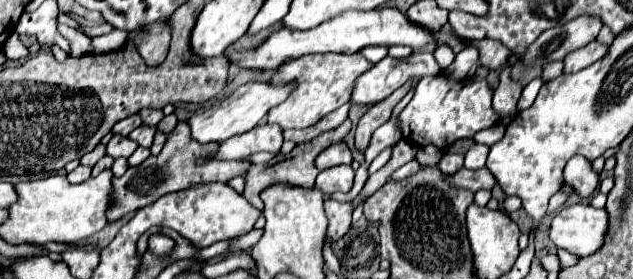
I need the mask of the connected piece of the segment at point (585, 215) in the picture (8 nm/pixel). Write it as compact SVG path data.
M575 204L563 208L551 222L549 238L557 248L575 256L589 256L603 244L607 232L607 212L591 204Z

